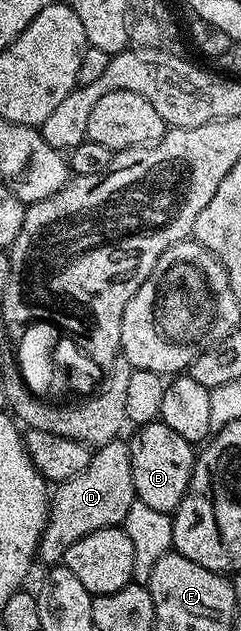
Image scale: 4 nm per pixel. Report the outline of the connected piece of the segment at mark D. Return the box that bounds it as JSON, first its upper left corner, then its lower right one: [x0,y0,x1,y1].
[37,439,136,567]

